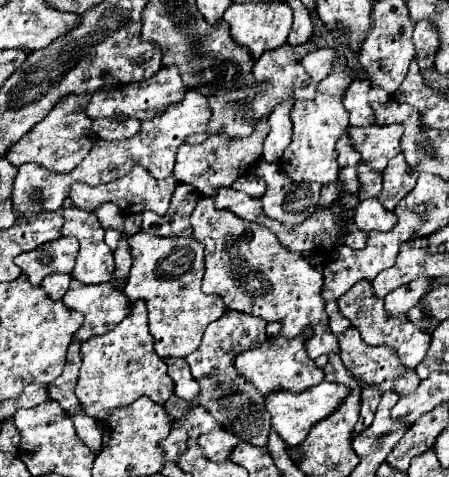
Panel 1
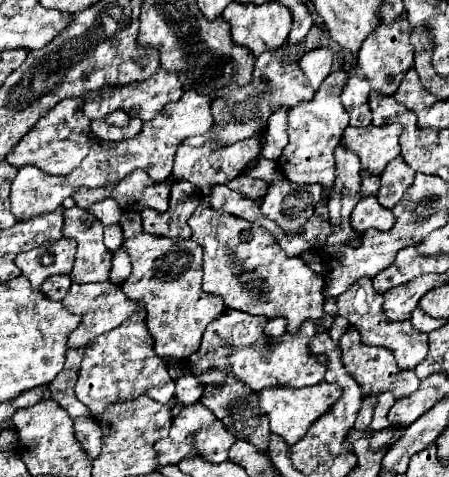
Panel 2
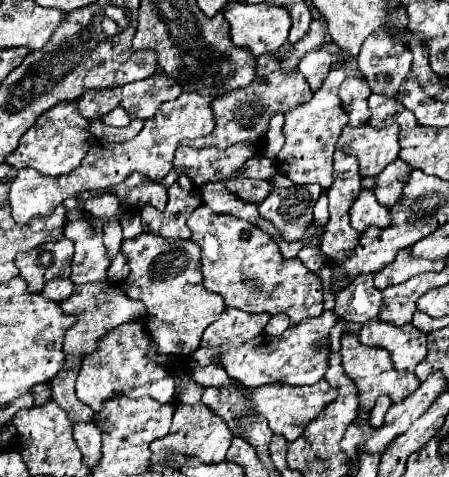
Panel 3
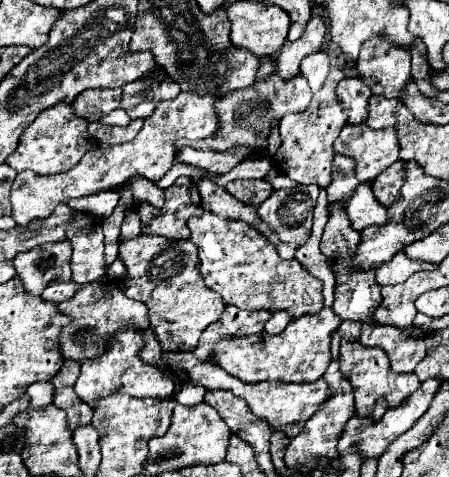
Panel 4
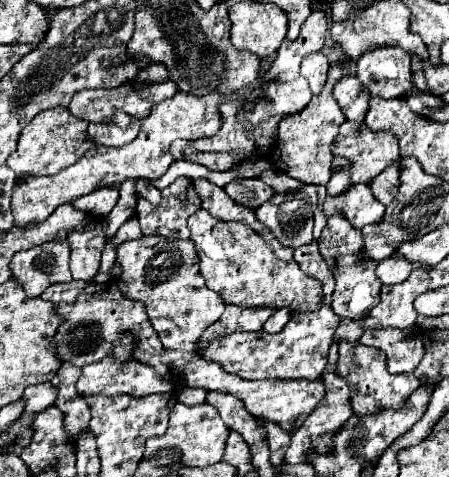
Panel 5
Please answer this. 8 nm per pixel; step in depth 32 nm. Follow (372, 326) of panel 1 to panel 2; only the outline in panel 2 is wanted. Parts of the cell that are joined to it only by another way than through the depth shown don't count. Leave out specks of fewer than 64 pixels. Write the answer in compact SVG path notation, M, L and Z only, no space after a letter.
M370 278L356 280L356 284L352 284L342 296L336 298L336 304L338 304L338 314L344 316L354 328L358 328L358 332L362 336L362 342L368 344L368 346L384 346L384 348L390 348L394 352L400 368L414 370L426 358L426 352L428 352L428 334L416 330L410 324L410 320L408 322L384 320L382 309L384 298L374 292Z

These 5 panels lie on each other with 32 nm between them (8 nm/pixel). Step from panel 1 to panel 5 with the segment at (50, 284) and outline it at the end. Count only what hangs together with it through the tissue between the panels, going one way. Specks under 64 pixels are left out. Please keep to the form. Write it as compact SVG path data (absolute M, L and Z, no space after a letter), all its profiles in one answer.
M68 282L68 284L52 284L48 286L44 292L42 292L42 300L50 300L54 304L60 304L60 302L74 302L76 296L86 288L86 282Z

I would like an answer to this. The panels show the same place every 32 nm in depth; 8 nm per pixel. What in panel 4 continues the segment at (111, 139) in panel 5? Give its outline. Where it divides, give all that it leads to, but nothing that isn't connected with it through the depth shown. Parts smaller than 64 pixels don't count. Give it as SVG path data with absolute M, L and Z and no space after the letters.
M132 120L128 124L128 128L118 128L118 126L104 126L100 122L90 122L88 132L90 136L94 136L98 142L104 144L124 144L130 142L142 128L144 120Z

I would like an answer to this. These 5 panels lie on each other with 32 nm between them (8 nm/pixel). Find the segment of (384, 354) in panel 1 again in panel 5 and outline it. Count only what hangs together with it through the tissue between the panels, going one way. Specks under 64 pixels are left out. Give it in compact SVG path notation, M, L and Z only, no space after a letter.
M340 344L338 374L348 382L352 390L352 410L356 416L374 414L378 408L400 408L408 396L420 386L414 374L390 374L386 368L386 356L378 348L362 344Z

